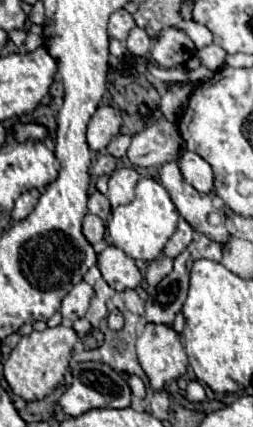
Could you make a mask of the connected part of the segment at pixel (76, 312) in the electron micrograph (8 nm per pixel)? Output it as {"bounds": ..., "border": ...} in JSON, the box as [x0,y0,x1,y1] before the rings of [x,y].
{"bounds":[61,281,95,321],"border":[[[85,281],[77,283],[65,297],[63,297],[63,303],[61,303],[61,315],[69,321],[75,321],[75,319],[81,319],[89,307],[89,301],[91,297],[95,295],[93,287],[87,285]]]}

